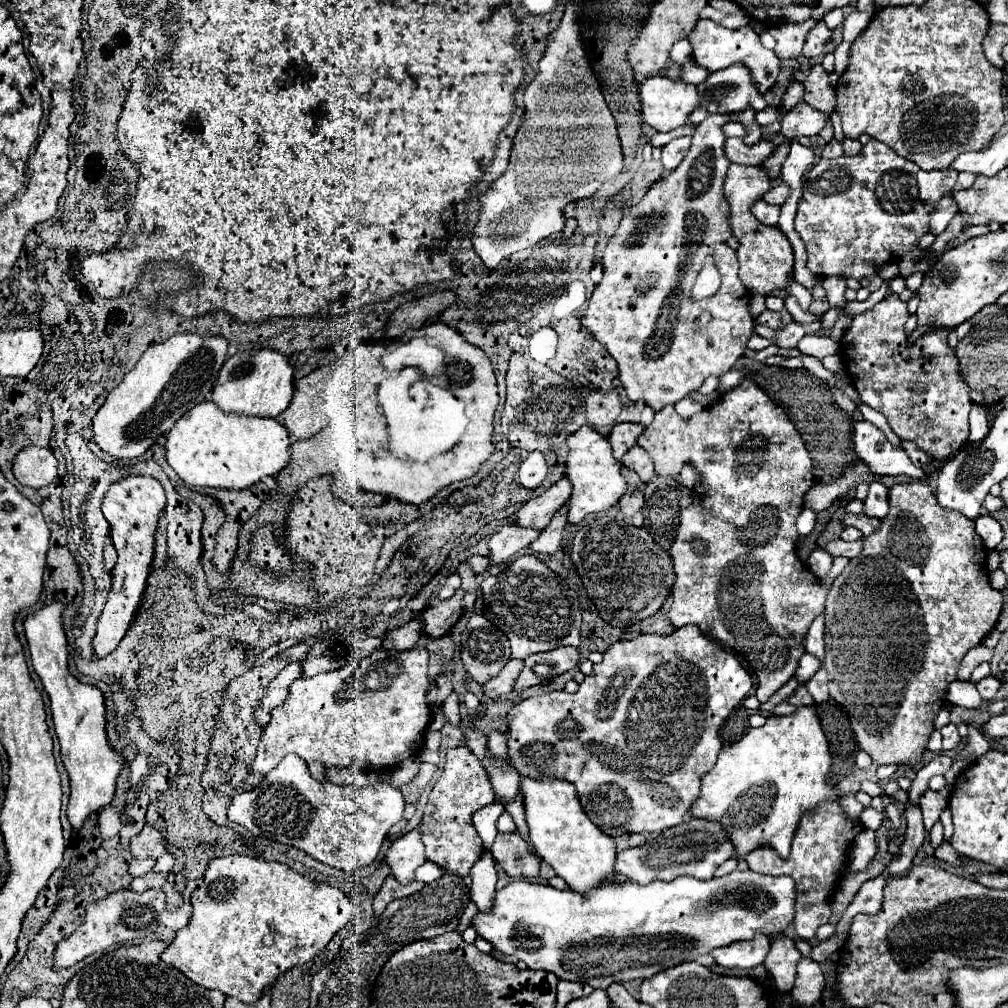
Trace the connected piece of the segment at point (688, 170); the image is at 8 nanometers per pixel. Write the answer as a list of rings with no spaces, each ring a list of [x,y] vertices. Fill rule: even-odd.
[[[705,118],[699,124],[699,132],[693,134],[691,150],[683,158],[683,162],[667,176],[653,182],[647,194],[637,204],[625,210],[617,232],[605,246],[603,280],[593,290],[587,312],[581,320],[581,324],[591,330],[595,340],[601,342],[607,352],[617,360],[619,380],[629,400],[643,400],[653,410],[661,410],[667,404],[679,402],[689,392],[697,390],[707,380],[707,376],[721,376],[731,370],[737,358],[745,352],[747,340],[753,334],[755,320],[747,308],[751,294],[747,294],[747,288],[737,276],[739,264],[735,250],[727,246],[727,240],[731,238],[731,228],[727,222],[729,204],[723,196],[723,180],[729,168],[729,160],[723,152],[725,136],[721,132],[721,126],[725,122],[731,122],[731,118]],[[707,258],[713,258],[719,268],[721,288],[719,292],[715,292],[715,296],[709,296],[707,300],[691,300],[695,276],[699,274],[699,268],[703,268]],[[643,276],[653,278],[647,292],[639,292],[639,282],[643,280]],[[703,310],[711,312],[713,320],[707,328],[697,330],[693,322]]]

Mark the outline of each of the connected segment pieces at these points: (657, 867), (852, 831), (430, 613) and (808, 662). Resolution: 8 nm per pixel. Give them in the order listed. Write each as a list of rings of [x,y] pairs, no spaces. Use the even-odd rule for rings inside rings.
[[[689,820],[677,824],[675,828],[669,828],[667,832],[641,846],[633,846],[619,852],[615,870],[629,876],[629,880],[637,884],[649,884],[653,880],[671,882],[677,876],[693,876],[699,880],[707,880],[733,854],[733,844],[729,842],[721,824],[709,820]]]
[[[825,802],[815,812],[803,816],[797,834],[793,838],[793,850],[787,860],[779,858],[777,852],[771,848],[757,848],[755,852],[749,852],[745,860],[749,862],[749,868],[759,874],[771,874],[771,876],[791,876],[797,884],[797,902],[795,902],[795,932],[803,940],[815,938],[815,932],[821,924],[829,922],[831,908],[829,898],[835,892],[837,880],[843,872],[843,866],[847,862],[847,852],[851,846],[851,840],[861,832],[859,822],[847,820],[839,808],[837,802]]]
[[[459,588],[449,600],[435,602],[433,606],[421,612],[423,630],[431,638],[441,638],[459,622],[461,616],[463,616],[463,590]]]
[[[803,654],[801,656],[801,660],[799,660],[799,668],[797,668],[797,672],[795,672],[795,676],[801,680],[801,682],[807,682],[817,670],[819,670],[819,666],[821,666],[821,660],[817,658],[817,656],[811,656],[811,654]]]

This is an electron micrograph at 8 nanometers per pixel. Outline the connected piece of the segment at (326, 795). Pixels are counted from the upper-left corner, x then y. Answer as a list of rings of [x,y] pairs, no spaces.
[[[287,754],[281,760],[281,764],[273,772],[269,772],[257,788],[237,794],[233,798],[227,814],[229,814],[231,822],[245,826],[255,836],[267,836],[281,844],[295,846],[323,864],[329,864],[329,866],[345,870],[345,872],[353,872],[353,870],[369,866],[377,858],[389,828],[403,818],[403,806],[405,806],[403,794],[399,790],[391,788],[387,782],[375,784],[369,788],[359,788],[355,784],[337,786],[331,782],[317,782],[311,776],[307,764],[299,756]]]

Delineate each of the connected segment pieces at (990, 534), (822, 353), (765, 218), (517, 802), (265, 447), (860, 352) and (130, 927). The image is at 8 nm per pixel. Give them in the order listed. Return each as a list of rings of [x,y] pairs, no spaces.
[[[979,516],[975,520],[975,532],[981,536],[983,544],[987,548],[991,548],[991,550],[997,548],[997,544],[1003,540],[1001,524],[995,518],[991,518],[991,516]]]
[[[809,334],[809,336],[803,336],[797,344],[797,350],[801,354],[807,354],[807,356],[817,356],[817,358],[825,358],[829,354],[835,354],[839,348],[839,342],[831,340],[831,338],[819,338],[815,334]]]
[[[757,200],[753,206],[753,214],[759,222],[769,224],[769,226],[777,226],[779,222],[779,214],[781,214],[781,206],[771,206],[765,200]]]
[[[517,792],[517,796],[515,796],[513,800],[509,800],[509,802],[503,802],[503,806],[505,806],[505,810],[513,816],[513,820],[515,820],[515,824],[517,824],[519,832],[521,832],[521,834],[527,838],[527,842],[529,842],[529,830],[527,830],[525,810],[523,810],[523,794]]]
[[[213,402],[191,408],[165,434],[165,458],[189,488],[241,490],[257,484],[265,476],[275,476],[289,464],[289,434],[273,418],[253,418],[227,414]]]
[[[897,294],[883,298],[871,310],[855,316],[841,338],[841,362],[847,376],[851,376],[853,386],[859,390],[861,402],[881,412],[901,440],[915,442],[919,450],[935,460],[949,460],[963,444],[967,444],[969,410],[973,400],[969,398],[967,382],[959,372],[959,360],[947,342],[947,332],[931,332],[915,340],[915,344],[909,344],[909,336],[905,332],[907,318],[907,302],[903,302]]]
[[[151,888],[145,892],[131,892],[131,890],[115,890],[103,900],[93,902],[87,906],[85,922],[65,940],[57,944],[55,950],[55,966],[69,968],[83,960],[85,956],[93,954],[95,950],[103,950],[109,946],[121,946],[135,938],[145,938],[155,932],[159,926],[159,916],[165,912],[165,892]]]

